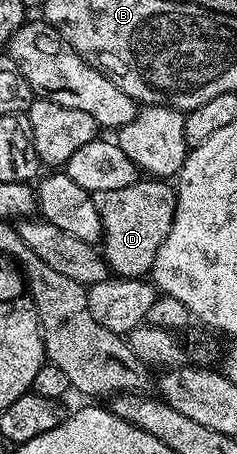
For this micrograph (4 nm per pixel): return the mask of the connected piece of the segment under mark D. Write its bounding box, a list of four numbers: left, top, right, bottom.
[94,177,176,279]

